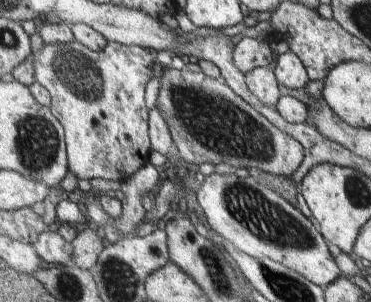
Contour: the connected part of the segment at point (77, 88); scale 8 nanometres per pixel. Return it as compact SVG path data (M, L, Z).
M80 41L60 44L44 42L41 50L33 54L36 66L36 81L52 94L50 110L63 126L69 152L70 172L79 179L105 178L120 182L129 179L151 160L152 139L149 130L149 112L144 100L144 90L150 79L159 75L161 66L155 52L142 46L128 46L109 42L108 46L96 52Z

